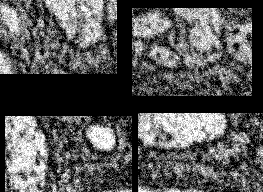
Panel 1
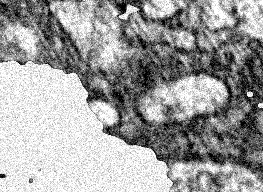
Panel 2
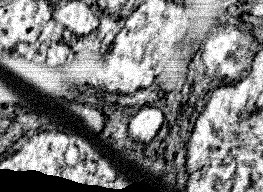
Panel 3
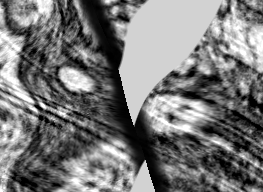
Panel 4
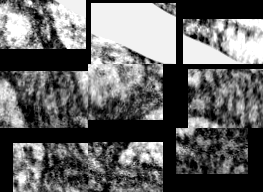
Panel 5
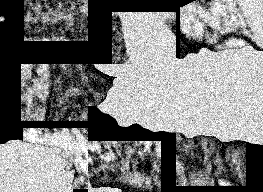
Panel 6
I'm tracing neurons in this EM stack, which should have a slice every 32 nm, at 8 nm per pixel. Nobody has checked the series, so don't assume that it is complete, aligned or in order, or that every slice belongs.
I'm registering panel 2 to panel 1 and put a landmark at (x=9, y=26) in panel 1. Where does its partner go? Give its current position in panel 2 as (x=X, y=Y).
(x=26, y=48)

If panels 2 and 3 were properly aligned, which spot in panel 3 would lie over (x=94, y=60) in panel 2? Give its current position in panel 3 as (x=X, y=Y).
(x=148, y=74)

